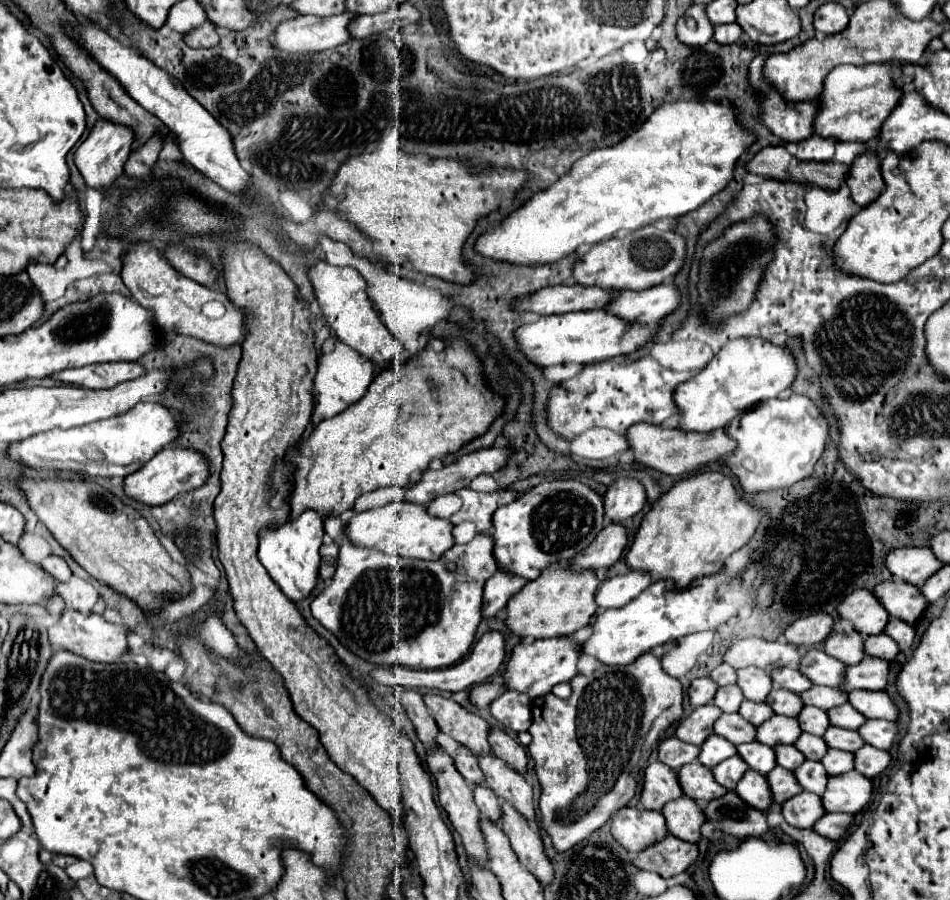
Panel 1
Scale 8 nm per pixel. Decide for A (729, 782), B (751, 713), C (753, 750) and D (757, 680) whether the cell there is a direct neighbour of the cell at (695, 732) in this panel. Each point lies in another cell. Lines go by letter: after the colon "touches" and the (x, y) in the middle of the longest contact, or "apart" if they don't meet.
A: apart
B: apart
C: apart
D: apart

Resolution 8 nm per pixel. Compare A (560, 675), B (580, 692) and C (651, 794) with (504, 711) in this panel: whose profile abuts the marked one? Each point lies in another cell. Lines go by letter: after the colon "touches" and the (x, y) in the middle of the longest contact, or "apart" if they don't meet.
A: touches (520, 692)
B: touches (531, 715)
C: apart

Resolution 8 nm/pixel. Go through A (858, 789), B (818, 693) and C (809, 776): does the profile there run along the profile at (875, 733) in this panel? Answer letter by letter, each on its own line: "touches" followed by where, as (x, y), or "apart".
A: apart
B: apart
C: apart

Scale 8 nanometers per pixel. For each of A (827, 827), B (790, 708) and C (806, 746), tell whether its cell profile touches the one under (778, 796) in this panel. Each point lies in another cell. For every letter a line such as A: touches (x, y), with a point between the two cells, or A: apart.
A: apart
B: apart
C: apart

